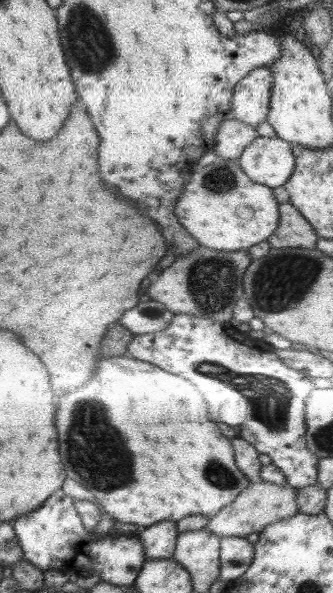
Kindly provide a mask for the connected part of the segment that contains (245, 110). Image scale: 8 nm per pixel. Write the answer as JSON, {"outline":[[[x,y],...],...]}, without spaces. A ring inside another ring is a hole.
{"outline":[[[261,66],[246,73],[241,81],[233,86],[230,101],[231,116],[257,129],[259,123],[265,122],[269,113],[269,99],[272,86],[272,73],[268,66]]]}

